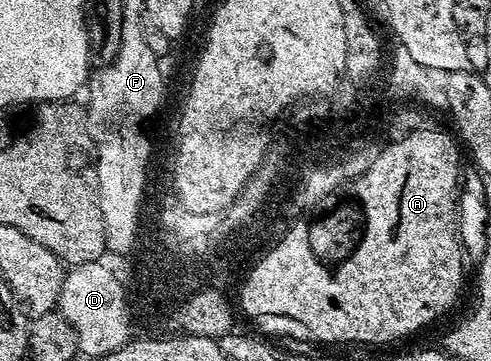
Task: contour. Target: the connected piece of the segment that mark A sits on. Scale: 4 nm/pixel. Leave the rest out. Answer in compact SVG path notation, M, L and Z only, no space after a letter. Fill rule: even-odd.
M417 129L405 134L403 139L390 140L390 145L381 154L374 156L373 173L369 177L361 177L357 185L353 185L353 193L349 193L349 201L333 213L333 217L325 217L321 225L313 225L313 229L305 229L305 225L297 225L293 233L289 233L289 241L277 249L277 253L269 256L260 265L257 273L253 273L253 282L249 282L248 297L242 314L251 313L289 313L307 322L306 329L311 327L319 334L319 342L354 341L357 345L385 345L388 341L397 341L400 337L409 337L420 331L424 325L441 317L457 301L461 293L461 284L465 281L466 251L462 246L460 227L458 225L458 200L462 190L463 164L458 142L452 132L444 133L441 129Z

